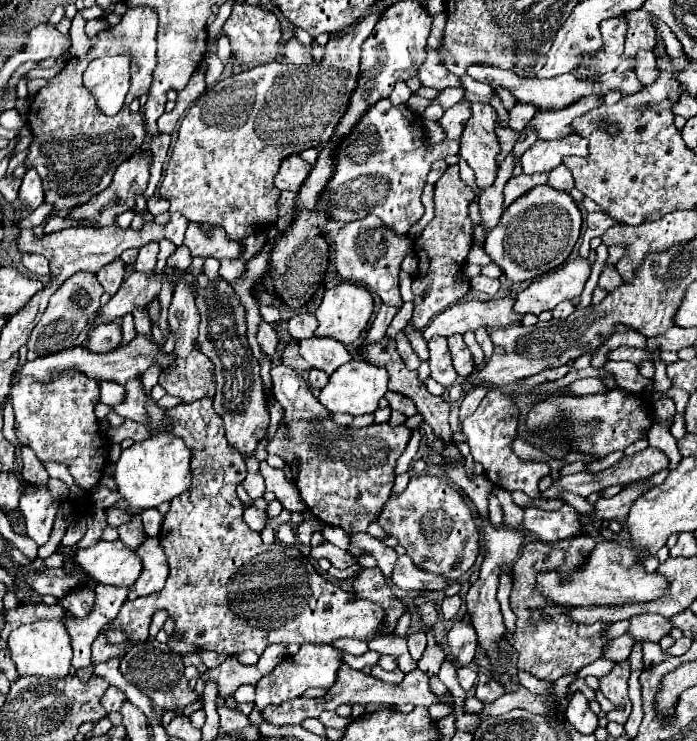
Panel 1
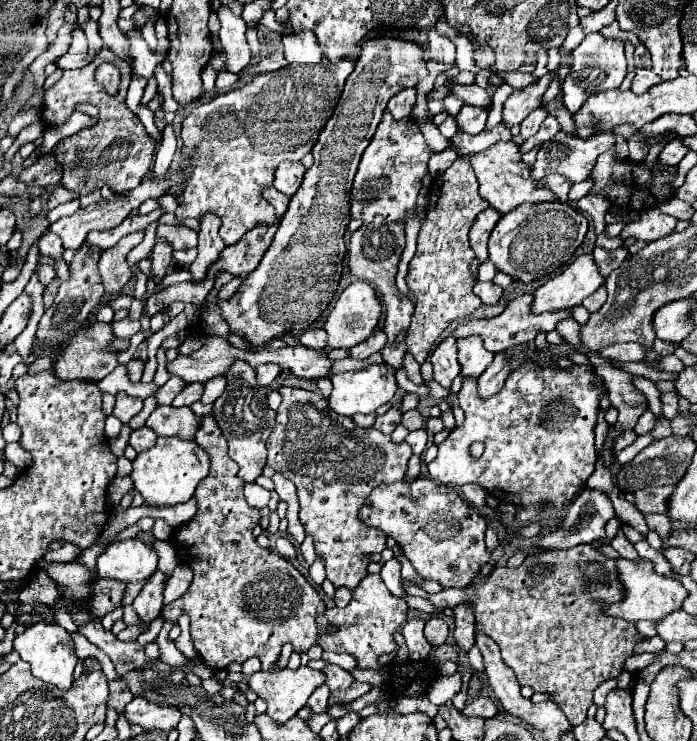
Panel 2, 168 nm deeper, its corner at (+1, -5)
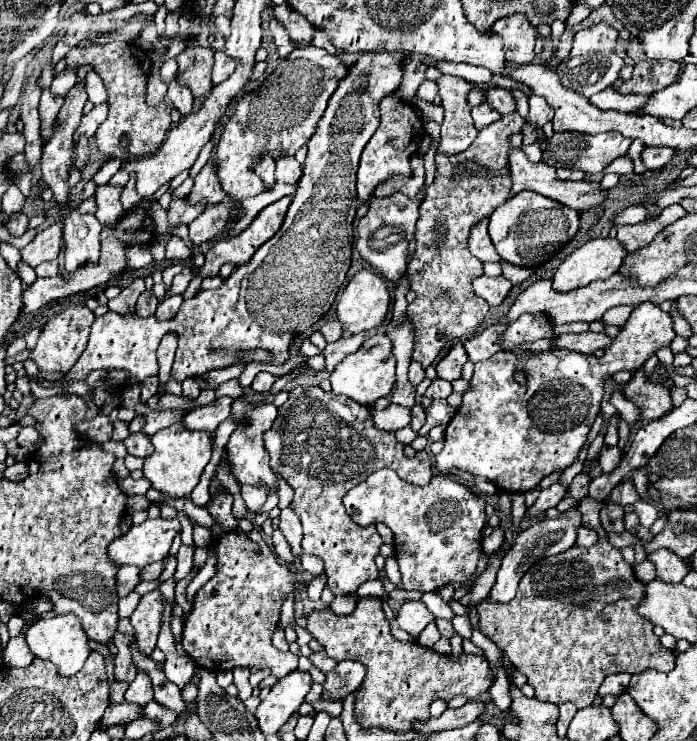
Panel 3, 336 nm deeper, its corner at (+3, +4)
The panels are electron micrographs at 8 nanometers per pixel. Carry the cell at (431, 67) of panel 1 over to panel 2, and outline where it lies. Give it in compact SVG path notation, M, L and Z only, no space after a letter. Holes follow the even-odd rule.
M476 83L472 85L452 85L452 95L458 99L464 99L468 105L480 107L480 109L490 109L492 99L486 89L478 87Z

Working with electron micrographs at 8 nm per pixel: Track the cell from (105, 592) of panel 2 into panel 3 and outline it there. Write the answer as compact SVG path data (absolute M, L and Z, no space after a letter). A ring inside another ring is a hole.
M120 566L118 576L116 576L116 590L118 590L120 598L130 594L134 590L134 586L140 582L138 574L140 574L138 566Z

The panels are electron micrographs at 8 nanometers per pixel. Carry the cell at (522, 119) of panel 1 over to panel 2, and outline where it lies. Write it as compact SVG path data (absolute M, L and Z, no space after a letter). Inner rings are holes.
M544 107L534 109L534 111L522 121L522 125L520 125L520 135L522 135L524 139L534 137L534 135L538 133L538 129L540 129L540 125L542 125L542 121L544 121L546 117L548 117L548 111L544 111Z

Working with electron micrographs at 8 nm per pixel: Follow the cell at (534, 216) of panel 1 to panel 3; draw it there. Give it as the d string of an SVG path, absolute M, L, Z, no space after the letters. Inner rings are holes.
M520 192L518 196L508 198L492 212L488 224L490 238L500 258L522 268L534 268L554 258L574 238L578 228L580 214L576 210L570 210L546 196L538 196L536 192Z

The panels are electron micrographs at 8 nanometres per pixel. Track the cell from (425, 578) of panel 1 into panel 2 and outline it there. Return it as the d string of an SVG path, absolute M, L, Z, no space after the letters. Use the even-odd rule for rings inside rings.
M580 545L580 547L572 547L568 551L542 551L540 555L528 555L524 559L524 563L516 569L510 569L510 567L496 567L494 573L482 581L478 579L476 585L468 585L468 587L462 587L462 589L444 589L442 593L436 593L436 595L430 595L430 601L438 607L438 609L444 609L444 607L454 607L454 601L460 601L460 603L468 603L474 607L474 613L476 613L476 631L478 633L484 633L488 637L492 637L500 649L502 649L502 659L504 663L516 673L520 685L530 685L536 693L546 693L550 697L550 701L554 701L562 711L564 715L568 717L568 721L572 725L580 725L584 719L586 719L586 711L588 707L592 705L592 697L594 697L594 689L602 683L602 681L608 681L608 679L616 679L622 671L624 671L624 663L628 657L632 657L634 652L634 646L637 641L646 639L644 635L638 633L636 629L636 623L628 623L628 621L622 621L622 619L616 619L616 617L610 617L610 615L604 615L604 607L610 605L610 603L616 603L616 601L622 601L624 599L624 587L618 579L618 567L616 567L616 561L614 559L608 559L606 555L602 555L598 549L590 547L590 545Z

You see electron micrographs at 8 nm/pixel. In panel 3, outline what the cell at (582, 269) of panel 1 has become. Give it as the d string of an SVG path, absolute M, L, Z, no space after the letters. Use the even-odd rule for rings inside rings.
M588 240L554 270L552 286L558 292L570 292L594 280L606 280L618 272L624 256L626 250L618 240Z

